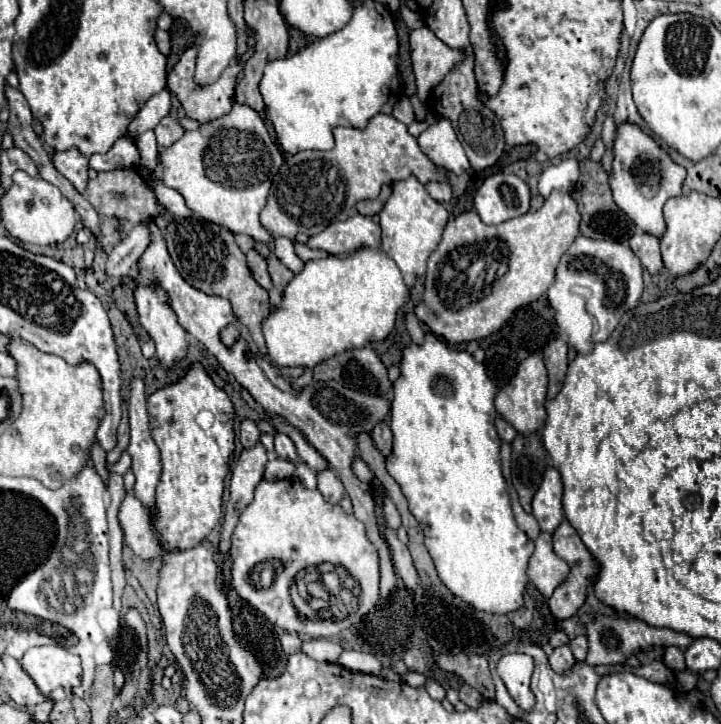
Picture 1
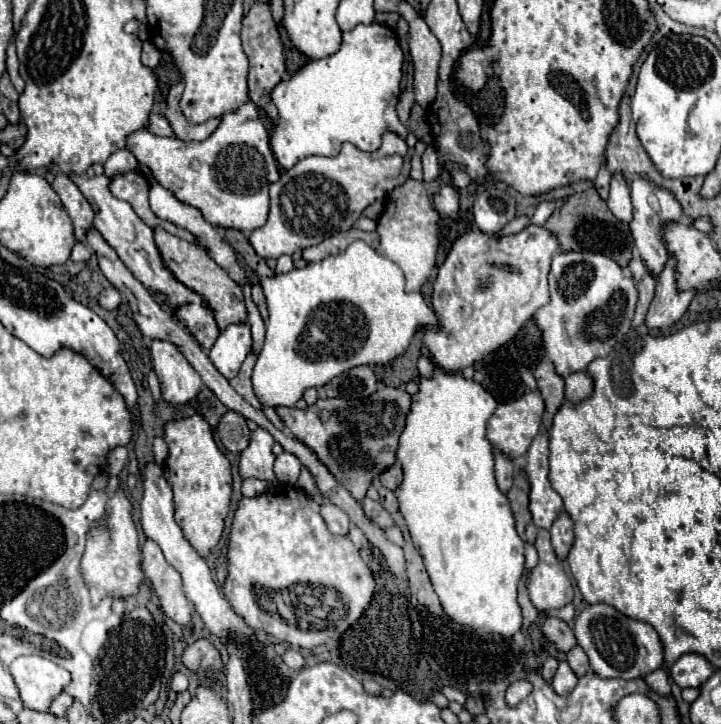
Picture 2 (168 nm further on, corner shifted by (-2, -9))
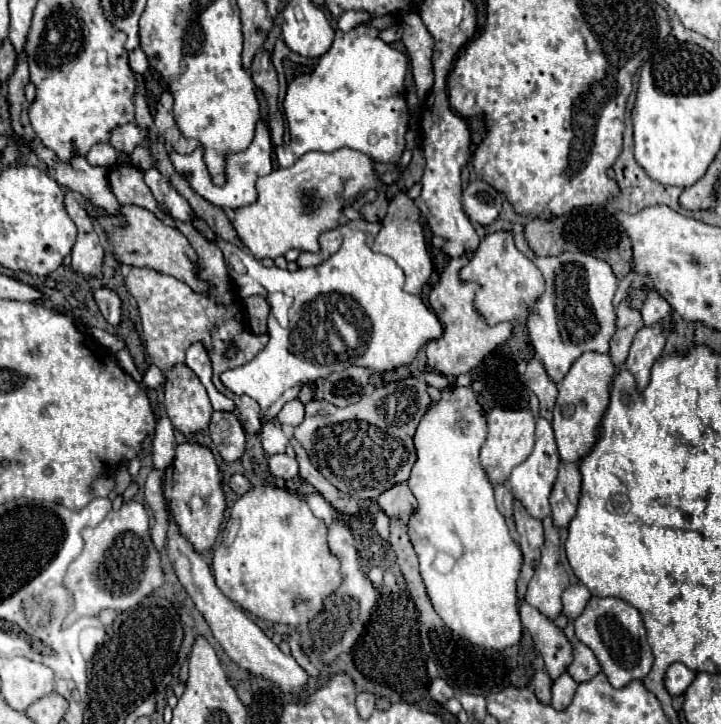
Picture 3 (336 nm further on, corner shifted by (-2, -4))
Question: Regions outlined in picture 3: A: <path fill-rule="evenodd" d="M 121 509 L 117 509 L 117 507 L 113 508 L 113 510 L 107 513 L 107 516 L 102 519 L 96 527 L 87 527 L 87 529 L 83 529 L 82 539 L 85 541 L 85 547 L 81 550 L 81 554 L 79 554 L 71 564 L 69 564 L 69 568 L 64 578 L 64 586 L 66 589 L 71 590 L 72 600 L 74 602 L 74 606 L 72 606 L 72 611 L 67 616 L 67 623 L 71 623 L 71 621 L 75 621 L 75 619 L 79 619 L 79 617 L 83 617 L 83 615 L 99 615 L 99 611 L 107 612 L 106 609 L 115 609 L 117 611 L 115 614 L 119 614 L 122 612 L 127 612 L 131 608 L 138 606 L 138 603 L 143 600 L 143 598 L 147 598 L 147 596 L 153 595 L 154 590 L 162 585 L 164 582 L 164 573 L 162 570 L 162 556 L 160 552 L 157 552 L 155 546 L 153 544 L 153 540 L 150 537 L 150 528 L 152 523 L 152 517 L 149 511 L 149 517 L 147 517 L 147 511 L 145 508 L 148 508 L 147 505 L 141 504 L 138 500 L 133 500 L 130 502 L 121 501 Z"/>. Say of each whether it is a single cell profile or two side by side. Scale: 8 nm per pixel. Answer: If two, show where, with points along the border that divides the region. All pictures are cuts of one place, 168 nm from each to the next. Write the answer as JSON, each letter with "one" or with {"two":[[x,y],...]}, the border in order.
{"A":"one"}

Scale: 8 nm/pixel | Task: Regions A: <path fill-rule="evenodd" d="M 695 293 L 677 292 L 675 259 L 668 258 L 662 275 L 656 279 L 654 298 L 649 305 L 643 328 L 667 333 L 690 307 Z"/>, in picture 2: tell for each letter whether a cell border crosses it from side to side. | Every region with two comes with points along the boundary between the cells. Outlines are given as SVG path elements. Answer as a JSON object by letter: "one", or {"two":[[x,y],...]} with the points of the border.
{"A":"one"}

